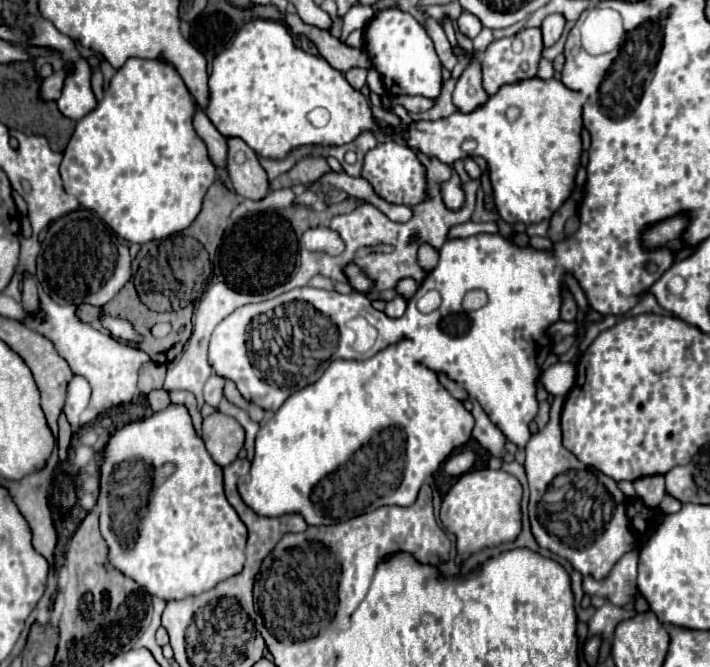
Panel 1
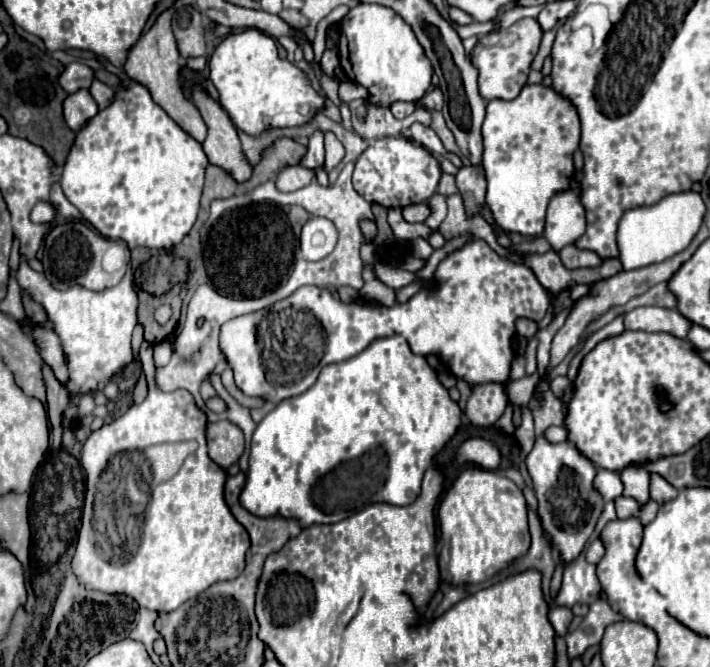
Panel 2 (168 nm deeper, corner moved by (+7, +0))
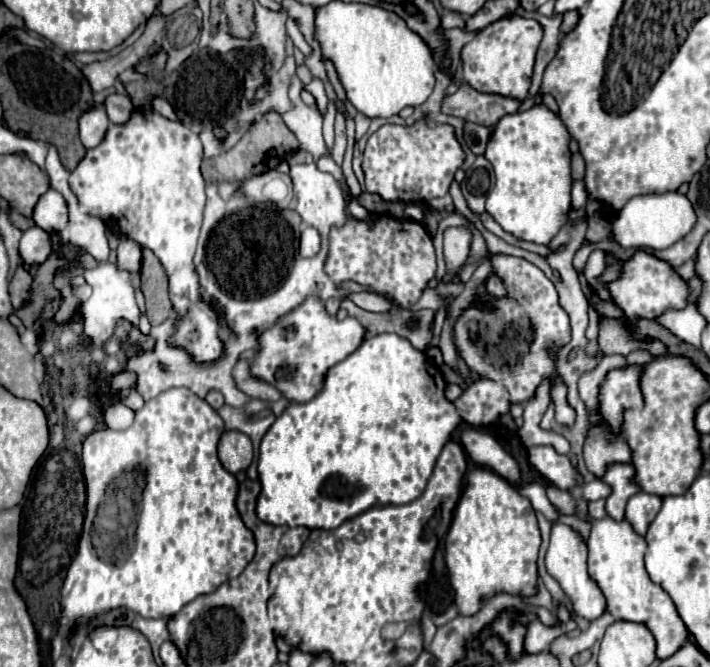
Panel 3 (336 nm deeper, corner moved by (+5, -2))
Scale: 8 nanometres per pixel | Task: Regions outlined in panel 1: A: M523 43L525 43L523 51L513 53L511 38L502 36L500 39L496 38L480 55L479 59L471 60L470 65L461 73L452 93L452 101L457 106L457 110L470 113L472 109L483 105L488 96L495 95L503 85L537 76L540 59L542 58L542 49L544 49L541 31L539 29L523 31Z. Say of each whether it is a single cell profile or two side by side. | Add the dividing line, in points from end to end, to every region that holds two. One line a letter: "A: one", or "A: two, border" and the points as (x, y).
A: two, border (479, 59), (481, 85), (487, 96)

